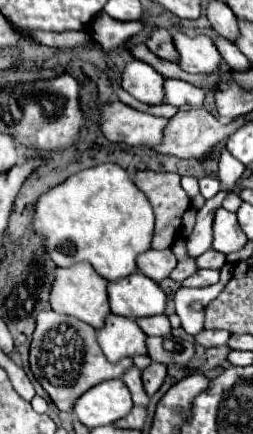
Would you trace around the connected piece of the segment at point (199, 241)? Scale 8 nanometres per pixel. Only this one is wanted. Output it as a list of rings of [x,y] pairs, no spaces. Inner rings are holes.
[[[221,190],[217,196],[213,196],[211,200],[207,200],[203,204],[203,208],[197,212],[197,222],[195,222],[195,228],[193,232],[187,236],[187,256],[191,258],[197,258],[199,254],[203,254],[205,250],[211,248],[211,220],[215,216],[215,208],[221,206],[225,198],[225,192]]]

